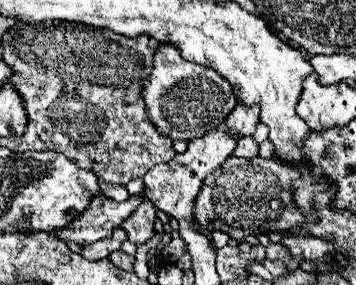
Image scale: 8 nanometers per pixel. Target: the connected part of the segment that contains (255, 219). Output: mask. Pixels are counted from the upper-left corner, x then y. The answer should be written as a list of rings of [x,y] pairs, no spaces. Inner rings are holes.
[[[232,155],[202,183],[194,217],[202,227],[222,231],[234,241],[246,241],[272,231],[286,233],[302,229],[302,225],[306,225],[306,215],[294,205],[294,179],[298,179],[296,167],[282,161],[278,155],[256,155],[254,159]]]

